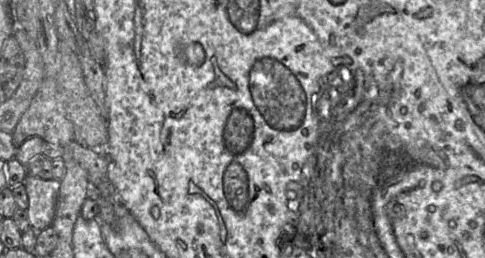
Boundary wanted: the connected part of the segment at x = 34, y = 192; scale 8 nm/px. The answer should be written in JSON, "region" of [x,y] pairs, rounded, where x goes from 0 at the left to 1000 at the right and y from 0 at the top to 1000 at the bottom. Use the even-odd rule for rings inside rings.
{"region":[[[58,678],[49,713],[60,795],[56,806],[62,876],[85,895],[107,872],[124,736],[124,702],[113,690],[95,698]]]}

